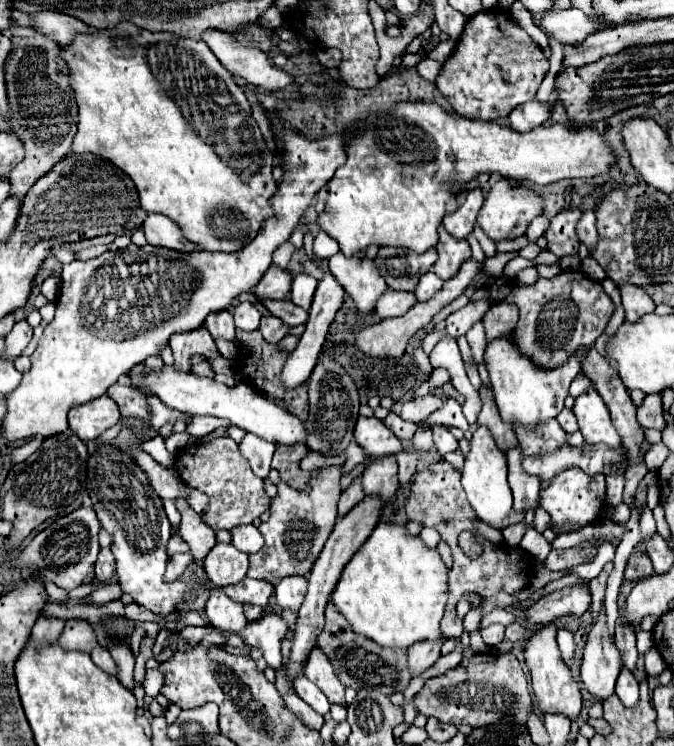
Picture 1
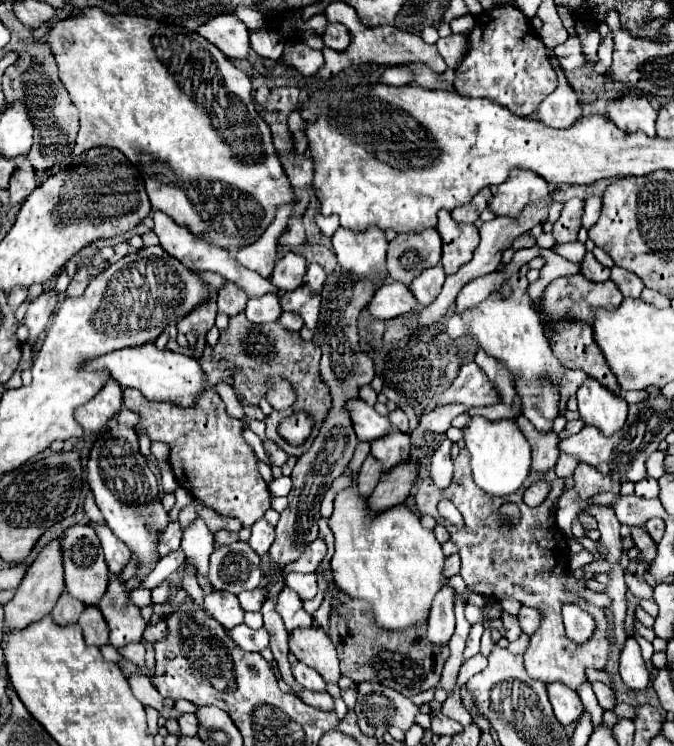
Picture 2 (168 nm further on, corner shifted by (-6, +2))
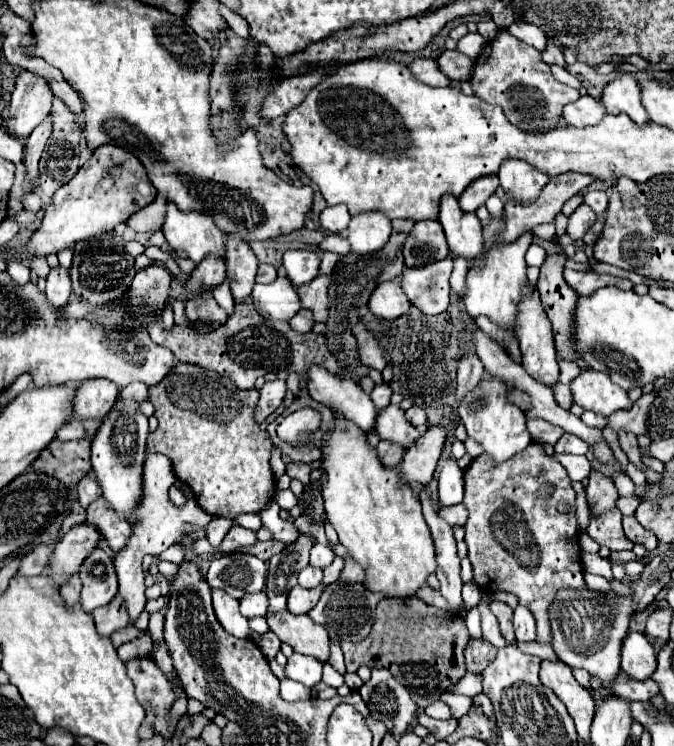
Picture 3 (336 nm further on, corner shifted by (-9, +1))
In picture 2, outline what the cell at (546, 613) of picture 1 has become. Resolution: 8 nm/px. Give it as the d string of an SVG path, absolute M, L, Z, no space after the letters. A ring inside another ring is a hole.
M522 607L520 613L518 613L518 619L520 619L520 627L526 635L532 635L536 629L538 629L538 623L542 621L542 613L534 607Z

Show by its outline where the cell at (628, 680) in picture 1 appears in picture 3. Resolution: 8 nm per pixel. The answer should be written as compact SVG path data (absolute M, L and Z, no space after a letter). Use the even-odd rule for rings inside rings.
M629 632L621 648L621 670L635 678L647 680L657 668L655 648L643 632Z

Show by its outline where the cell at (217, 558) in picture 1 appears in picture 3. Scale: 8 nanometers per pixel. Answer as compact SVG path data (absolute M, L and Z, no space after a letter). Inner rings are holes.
M233 552L211 560L207 582L211 588L225 590L233 598L243 598L243 594L263 590L265 574L267 566L263 560L251 554Z

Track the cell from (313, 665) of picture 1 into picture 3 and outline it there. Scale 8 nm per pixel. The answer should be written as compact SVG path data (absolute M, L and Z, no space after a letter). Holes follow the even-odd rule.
M287 608L281 612L269 612L269 628L279 636L281 642L287 642L295 652L309 654L321 662L329 660L329 636L321 624L315 624L309 614L291 614Z

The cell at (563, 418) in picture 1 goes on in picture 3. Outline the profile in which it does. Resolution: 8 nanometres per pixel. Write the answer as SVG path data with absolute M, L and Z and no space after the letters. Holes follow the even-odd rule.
M563 434L555 444L557 454L587 454L587 450L589 444L585 444L581 438L575 438L573 434Z

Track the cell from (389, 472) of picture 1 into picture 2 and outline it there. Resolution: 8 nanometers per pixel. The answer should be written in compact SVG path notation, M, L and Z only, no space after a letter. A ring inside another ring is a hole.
M392 431L392 437L384 437L384 441L372 441L372 455L382 463L384 473L394 469L396 465L410 459L410 437L400 431Z

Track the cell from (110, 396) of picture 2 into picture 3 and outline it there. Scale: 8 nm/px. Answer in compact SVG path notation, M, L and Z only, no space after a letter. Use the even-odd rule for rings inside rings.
M83 380L75 394L75 414L83 420L103 420L115 406L117 396L119 390L111 380Z

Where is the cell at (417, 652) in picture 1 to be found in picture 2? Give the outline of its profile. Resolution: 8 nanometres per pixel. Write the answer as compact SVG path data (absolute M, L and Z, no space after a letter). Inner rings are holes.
M444 585L444 589L436 595L428 617L428 641L432 645L446 645L454 633L454 609L452 609L452 587Z

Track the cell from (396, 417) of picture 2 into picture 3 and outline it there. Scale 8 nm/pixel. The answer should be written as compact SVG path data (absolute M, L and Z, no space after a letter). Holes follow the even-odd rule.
M411 406L407 410L407 420L417 428L425 428L427 426L427 412L421 406Z

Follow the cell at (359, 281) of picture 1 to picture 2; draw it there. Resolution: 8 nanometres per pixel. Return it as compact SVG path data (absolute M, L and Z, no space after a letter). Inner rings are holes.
M338 229L332 237L332 247L342 271L368 279L374 289L388 281L386 269L386 239L382 229L368 229L368 233L348 233Z

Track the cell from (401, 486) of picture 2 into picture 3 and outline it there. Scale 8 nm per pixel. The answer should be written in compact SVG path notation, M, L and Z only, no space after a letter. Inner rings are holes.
M429 426L429 430L417 438L405 452L401 468L401 480L405 484L429 484L437 468L439 456L447 440L447 430L443 426Z

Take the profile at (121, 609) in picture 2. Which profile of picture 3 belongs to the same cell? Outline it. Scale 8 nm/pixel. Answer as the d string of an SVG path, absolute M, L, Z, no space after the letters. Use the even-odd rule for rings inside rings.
M147 454L145 464L143 464L143 498L135 510L137 522L133 524L133 532L129 542L123 546L123 550L115 558L115 570L119 578L119 594L127 602L127 610L131 616L131 622L137 620L137 616L145 608L145 574L141 570L141 562L147 554L161 554L173 544L179 544L183 540L191 540L191 530L199 528L205 530L207 524L211 522L213 516L209 516L195 500L189 500L187 506L173 506L173 502L167 496L169 486L175 484L175 472L173 464L163 456L163 454Z

